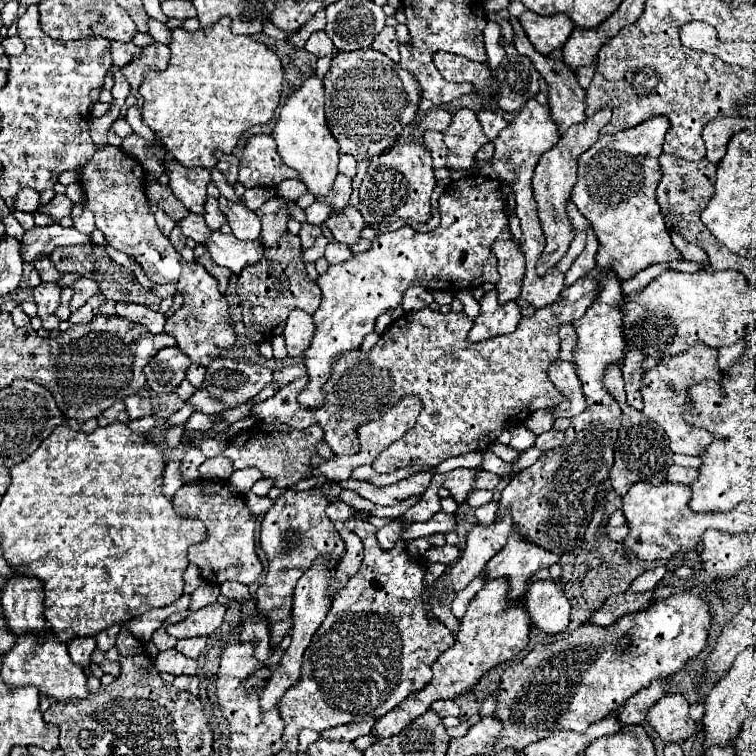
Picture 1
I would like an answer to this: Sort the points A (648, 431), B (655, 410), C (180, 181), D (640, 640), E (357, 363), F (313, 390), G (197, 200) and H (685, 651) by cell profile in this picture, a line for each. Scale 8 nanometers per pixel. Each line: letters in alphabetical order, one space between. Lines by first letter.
A
B
C G
D H
E
F

